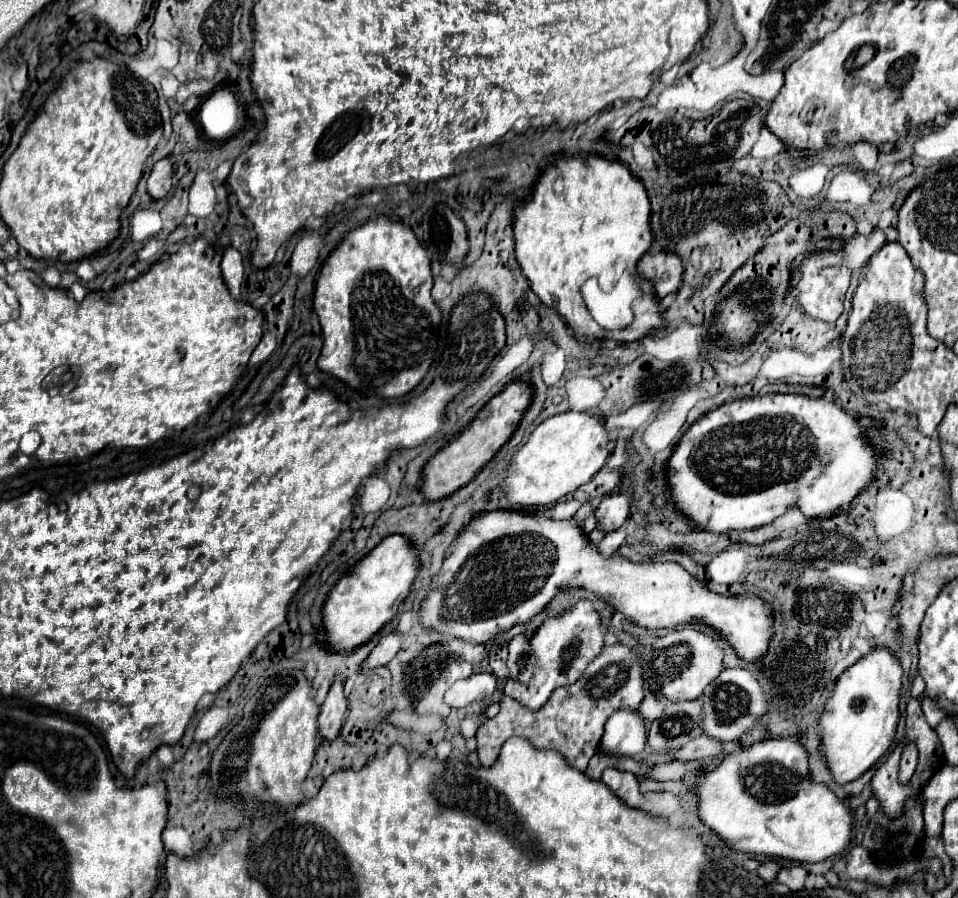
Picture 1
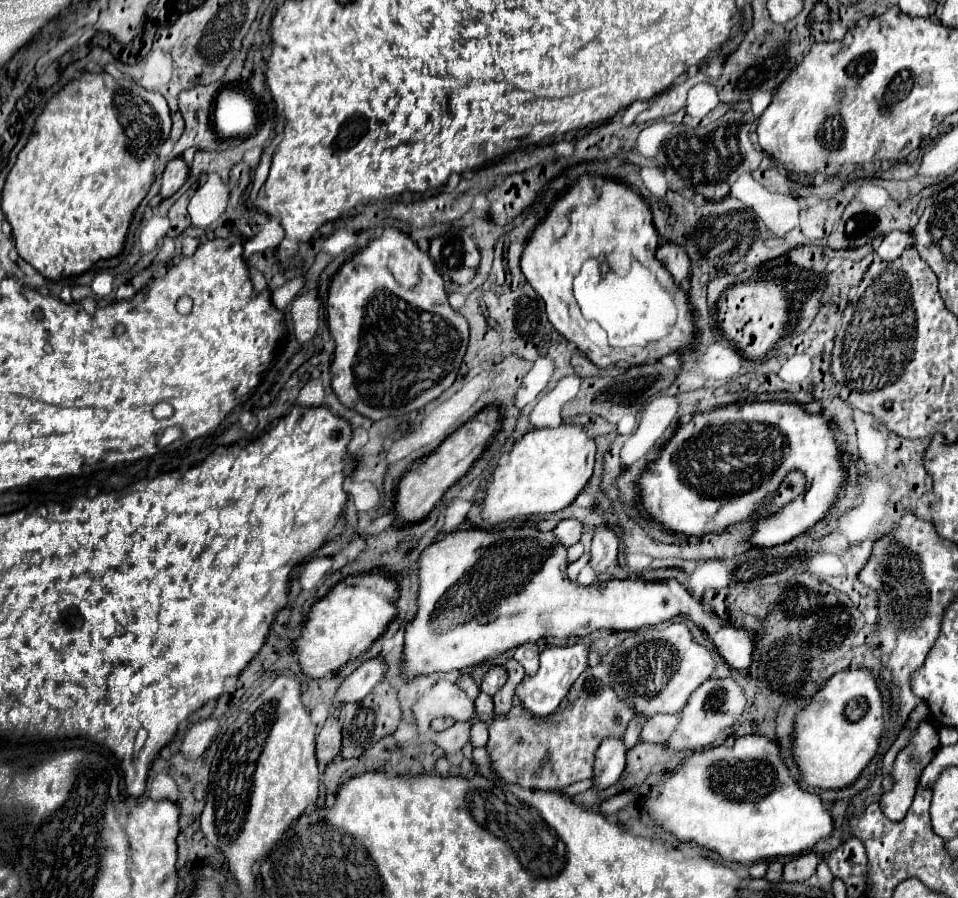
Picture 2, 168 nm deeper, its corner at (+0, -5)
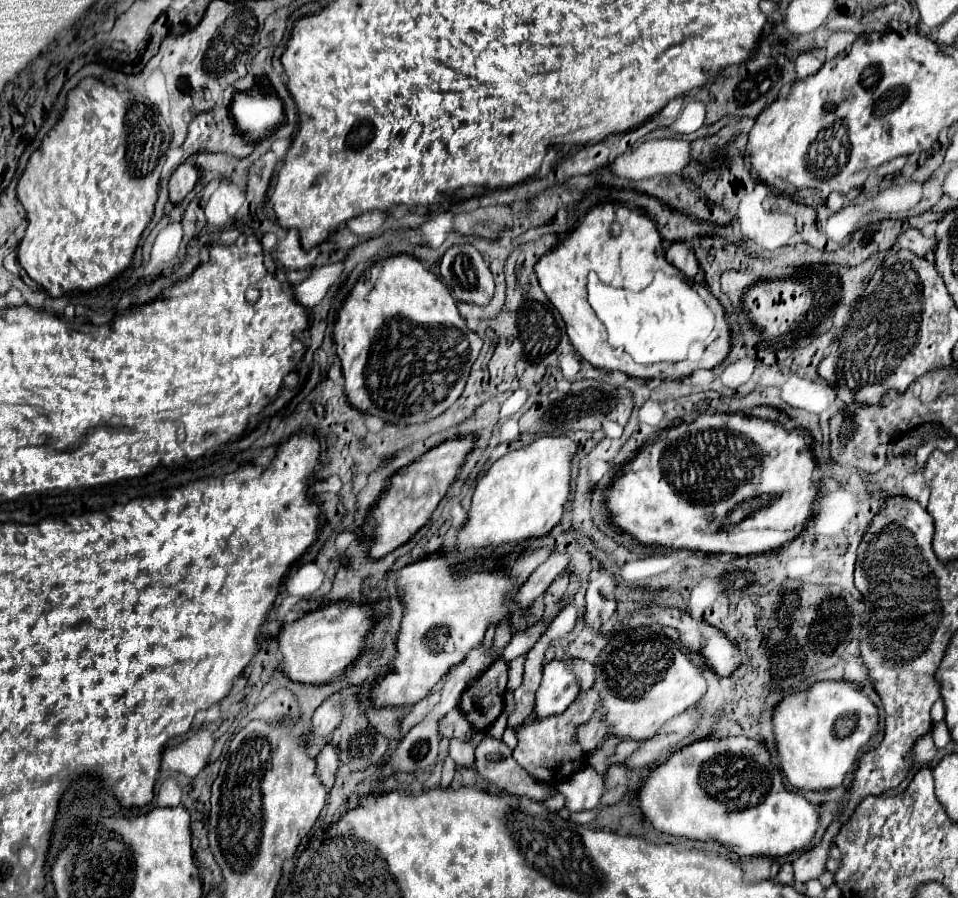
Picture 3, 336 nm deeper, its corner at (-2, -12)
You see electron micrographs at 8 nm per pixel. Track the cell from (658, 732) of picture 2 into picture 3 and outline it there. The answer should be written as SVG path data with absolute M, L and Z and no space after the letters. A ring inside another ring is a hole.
M626 739L626 741L620 741L614 755L608 759L608 765L614 765L614 763L620 763L624 761L628 755L632 755L636 749L638 749L640 741L632 741L632 739Z

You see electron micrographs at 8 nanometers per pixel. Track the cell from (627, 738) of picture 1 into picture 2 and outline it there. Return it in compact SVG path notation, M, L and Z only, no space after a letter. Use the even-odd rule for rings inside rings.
M608 738L602 740L598 752L596 752L596 764L594 764L594 786L598 790L604 790L612 786L626 766L626 746L622 738Z

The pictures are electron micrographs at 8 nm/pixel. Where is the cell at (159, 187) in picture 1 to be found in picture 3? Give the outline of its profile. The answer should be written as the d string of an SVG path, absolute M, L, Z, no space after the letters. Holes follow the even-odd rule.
M192 161L182 163L170 177L170 201L182 203L198 181L198 169Z

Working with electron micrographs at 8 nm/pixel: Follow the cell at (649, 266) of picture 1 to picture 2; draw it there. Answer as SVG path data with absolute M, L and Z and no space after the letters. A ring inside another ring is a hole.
M664 244L656 250L656 258L664 264L664 268L668 268L674 278L674 284L680 284L690 272L690 260L680 246Z

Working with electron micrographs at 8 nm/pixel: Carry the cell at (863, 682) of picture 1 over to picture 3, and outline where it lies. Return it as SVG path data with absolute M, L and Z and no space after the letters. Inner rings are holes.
M818 681L806 691L792 693L784 697L774 707L774 737L776 737L776 749L778 749L778 761L782 765L782 771L788 779L788 783L796 789L804 791L824 791L842 785L844 777L852 773L852 765L856 761L858 751L870 741L870 737L876 733L878 725L878 711L872 705L872 701L858 689L858 685L848 681Z

